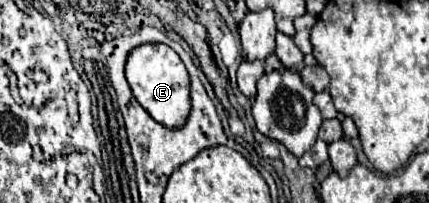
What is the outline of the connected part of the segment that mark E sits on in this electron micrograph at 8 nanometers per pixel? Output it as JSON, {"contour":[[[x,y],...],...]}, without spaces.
{"contour":[[[160,43],[136,47],[126,63],[126,79],[146,113],[166,129],[180,129],[190,117],[190,77],[174,49]]]}

